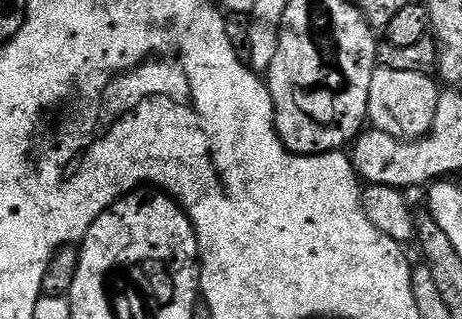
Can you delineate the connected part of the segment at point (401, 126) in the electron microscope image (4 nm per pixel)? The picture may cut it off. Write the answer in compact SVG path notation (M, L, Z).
M379 67L372 75L372 91L368 91L369 124L401 141L416 141L433 130L439 96L440 85L433 76Z

